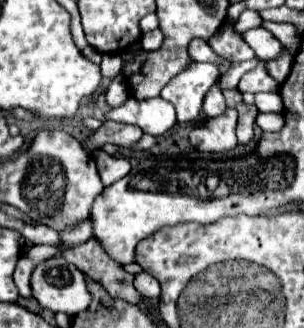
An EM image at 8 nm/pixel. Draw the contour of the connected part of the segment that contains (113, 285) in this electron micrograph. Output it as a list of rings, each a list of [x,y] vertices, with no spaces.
[[[93,237],[85,245],[65,249],[65,259],[93,281],[99,281],[111,297],[139,303],[141,295],[133,287],[133,275],[125,273],[123,267],[115,263]]]

